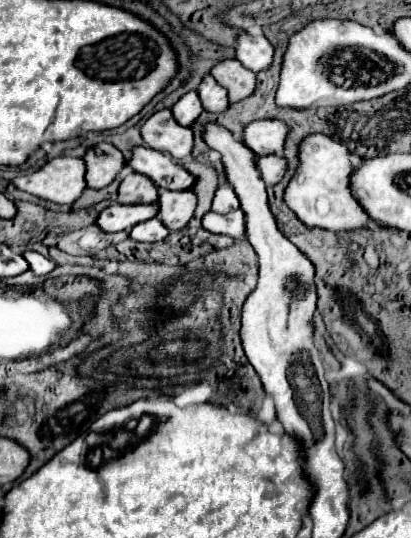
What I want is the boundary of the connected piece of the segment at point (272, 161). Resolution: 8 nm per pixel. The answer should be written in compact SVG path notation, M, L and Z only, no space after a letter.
M265 155L265 157L257 157L255 159L255 167L263 179L263 183L279 183L285 169L287 169L287 161L279 155Z

